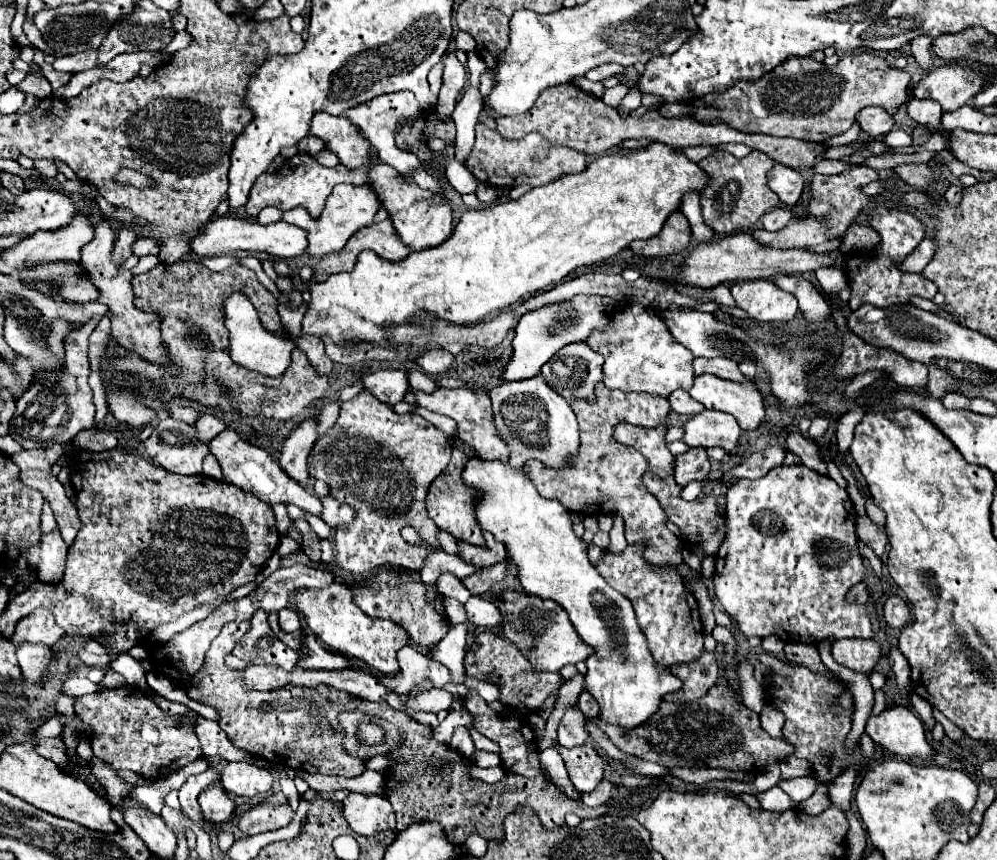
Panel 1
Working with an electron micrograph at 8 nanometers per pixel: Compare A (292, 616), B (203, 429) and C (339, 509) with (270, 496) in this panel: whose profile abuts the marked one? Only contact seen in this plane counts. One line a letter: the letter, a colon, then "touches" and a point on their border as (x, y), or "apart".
A: apart
B: touches (216, 435)
C: touches (321, 507)

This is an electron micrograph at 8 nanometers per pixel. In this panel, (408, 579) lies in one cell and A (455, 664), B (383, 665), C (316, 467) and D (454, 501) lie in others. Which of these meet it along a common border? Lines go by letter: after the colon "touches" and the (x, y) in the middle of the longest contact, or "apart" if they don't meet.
A: touches (445, 636)
B: touches (376, 616)
C: touches (387, 565)
D: apart

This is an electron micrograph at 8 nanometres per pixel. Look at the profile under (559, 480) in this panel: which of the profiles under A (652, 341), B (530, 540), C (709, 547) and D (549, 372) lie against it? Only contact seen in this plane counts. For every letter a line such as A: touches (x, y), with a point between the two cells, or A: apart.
A: touches (632, 391)
B: touches (541, 494)
C: touches (642, 456)
D: touches (594, 396)

